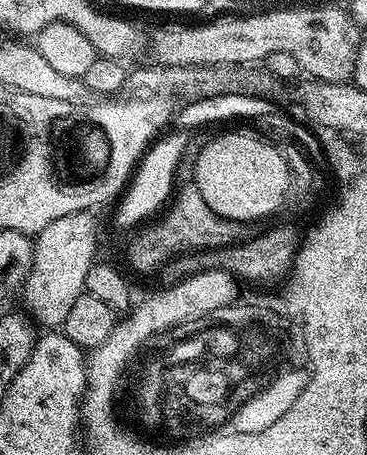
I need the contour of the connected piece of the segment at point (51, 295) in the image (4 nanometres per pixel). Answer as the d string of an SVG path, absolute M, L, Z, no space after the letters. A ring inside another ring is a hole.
M90 212L60 216L60 220L52 220L52 224L33 239L33 258L25 271L26 283L22 292L20 288L20 298L26 301L25 309L39 327L61 327L68 312L72 312L72 304L76 304L86 289L88 270L96 262L94 253L98 250L98 226L94 216Z

